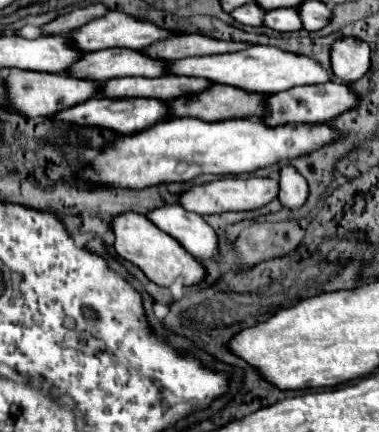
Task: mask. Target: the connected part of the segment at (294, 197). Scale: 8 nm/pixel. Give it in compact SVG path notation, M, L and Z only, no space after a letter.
M283 167L279 173L279 201L287 209L299 209L305 205L309 197L309 187L307 181L293 169L293 167Z

